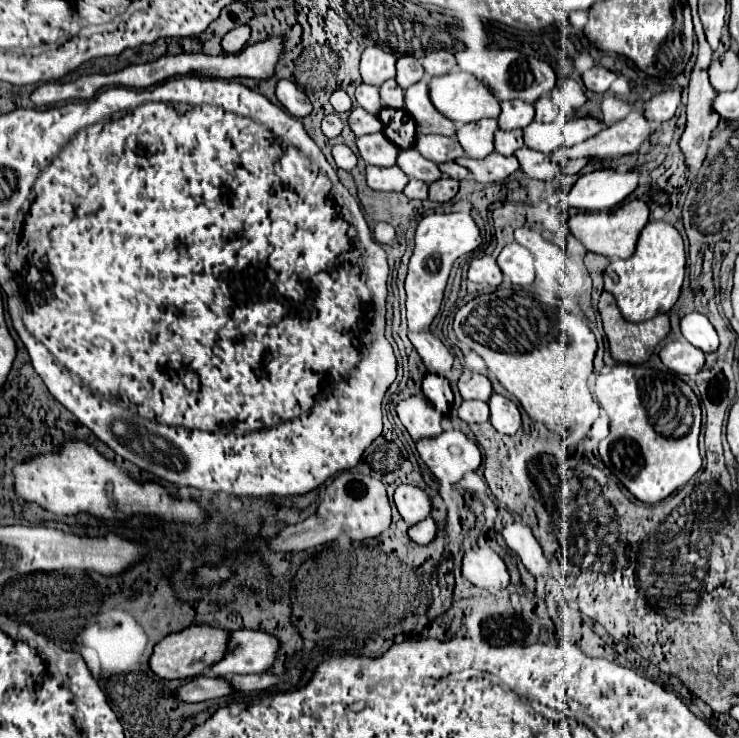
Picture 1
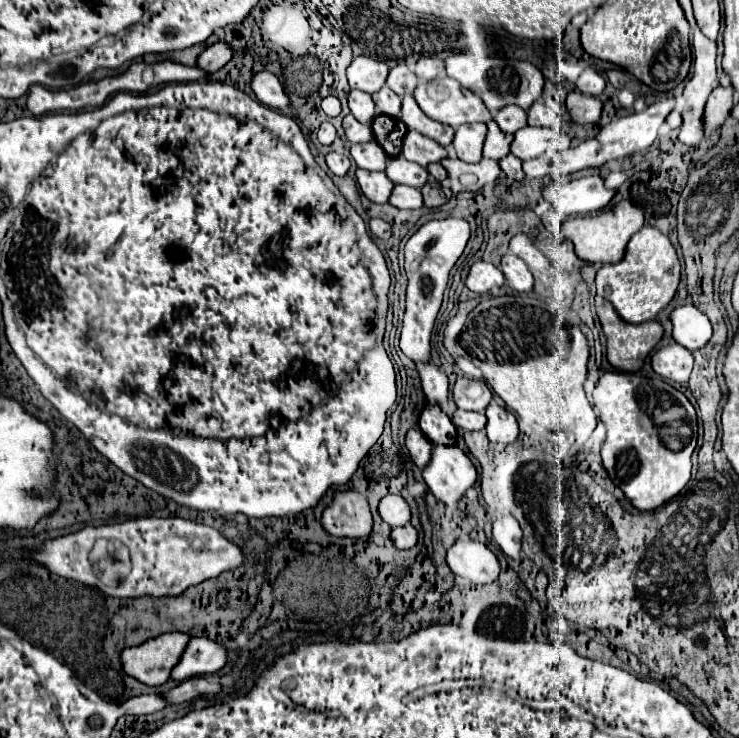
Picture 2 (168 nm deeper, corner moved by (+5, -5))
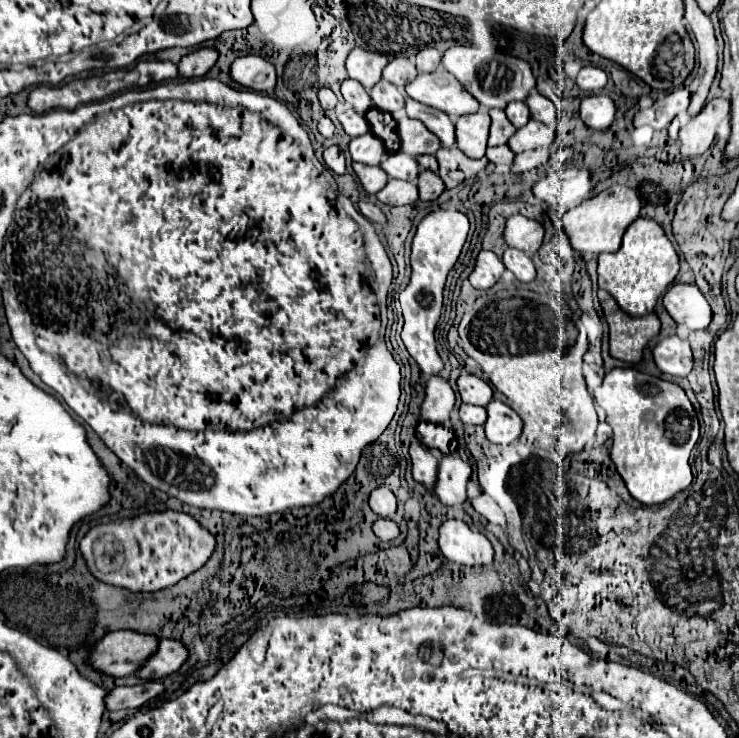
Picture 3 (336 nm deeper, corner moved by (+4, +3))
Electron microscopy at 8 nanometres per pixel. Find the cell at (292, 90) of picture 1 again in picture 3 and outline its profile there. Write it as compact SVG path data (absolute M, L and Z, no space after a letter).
M260 56L236 58L230 66L230 76L244 88L252 88L256 92L272 94L276 88L276 70Z

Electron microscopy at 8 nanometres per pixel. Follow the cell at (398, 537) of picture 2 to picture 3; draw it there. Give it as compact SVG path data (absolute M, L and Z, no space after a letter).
M378 518L378 520L374 522L374 532L376 532L376 536L378 536L380 540L390 542L390 540L398 538L400 528L398 528L398 524L396 524L394 520L388 520L388 518Z

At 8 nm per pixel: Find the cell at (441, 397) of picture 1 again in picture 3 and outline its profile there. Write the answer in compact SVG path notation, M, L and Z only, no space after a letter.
M420 422L416 428L416 436L418 440L426 446L426 448L436 448L442 454L454 452L456 450L456 436L450 428L446 428L444 424L432 424L432 422Z

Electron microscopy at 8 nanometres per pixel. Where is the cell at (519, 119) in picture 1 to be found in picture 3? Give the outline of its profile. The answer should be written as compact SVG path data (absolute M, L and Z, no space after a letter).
M512 102L506 106L506 116L516 128L520 128L530 120L530 110L528 110L526 102Z

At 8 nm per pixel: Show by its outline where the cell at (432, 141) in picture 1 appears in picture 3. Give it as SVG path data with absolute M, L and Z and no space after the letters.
M408 116L398 120L398 134L400 134L400 150L410 156L420 154L436 154L440 148L440 140L420 122Z

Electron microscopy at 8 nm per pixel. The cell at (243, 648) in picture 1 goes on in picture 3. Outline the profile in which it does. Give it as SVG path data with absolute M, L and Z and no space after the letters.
M164 638L160 642L160 650L156 656L148 658L148 664L138 672L138 676L146 680L160 680L172 672L176 672L188 660L188 648L180 640Z

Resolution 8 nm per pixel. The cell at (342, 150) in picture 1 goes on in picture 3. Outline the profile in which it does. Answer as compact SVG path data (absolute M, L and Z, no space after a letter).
M330 146L330 148L324 150L324 162L334 174L344 174L344 170L346 170L344 154L342 154L342 150L338 146Z

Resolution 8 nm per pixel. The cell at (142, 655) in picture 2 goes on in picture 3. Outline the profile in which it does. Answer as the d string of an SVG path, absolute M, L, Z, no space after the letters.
M132 630L110 632L92 648L90 664L110 676L132 676L152 654L156 654L158 644L160 638L154 634Z

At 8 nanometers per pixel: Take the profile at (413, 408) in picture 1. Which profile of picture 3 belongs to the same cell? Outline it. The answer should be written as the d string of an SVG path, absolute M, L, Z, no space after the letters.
M414 438L410 444L410 458L412 458L414 480L432 488L432 484L436 482L436 470L438 470L436 456Z

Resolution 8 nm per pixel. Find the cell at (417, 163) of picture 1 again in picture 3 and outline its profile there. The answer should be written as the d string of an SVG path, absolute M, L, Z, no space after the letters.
M394 152L394 154L386 154L382 164L380 164L388 178L398 178L398 180L408 180L408 182L418 182L418 174L420 174L420 166L416 162L416 158L404 154L404 152Z

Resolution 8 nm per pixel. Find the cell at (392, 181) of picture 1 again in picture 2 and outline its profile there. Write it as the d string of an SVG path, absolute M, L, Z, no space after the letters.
M357 170L357 184L361 186L361 192L375 204L385 204L391 196L393 182L385 176L385 172L369 172L369 170Z

